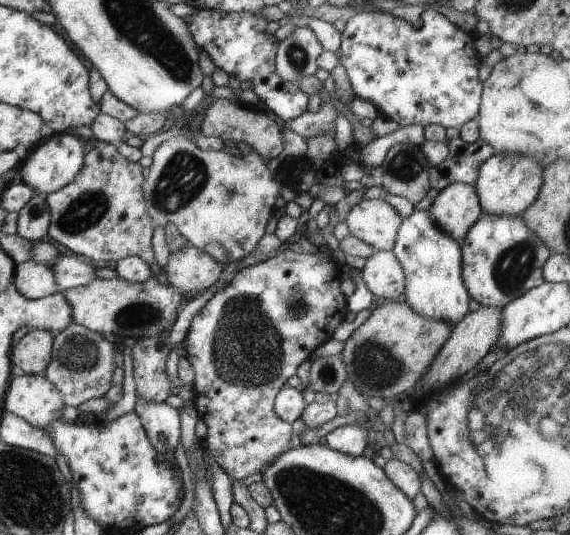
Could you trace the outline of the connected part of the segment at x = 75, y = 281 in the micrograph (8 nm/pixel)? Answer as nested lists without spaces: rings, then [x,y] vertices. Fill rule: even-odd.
[[[61,256],[51,264],[55,279],[63,290],[75,286],[87,285],[96,277],[96,269],[89,263],[83,263],[78,258]]]

